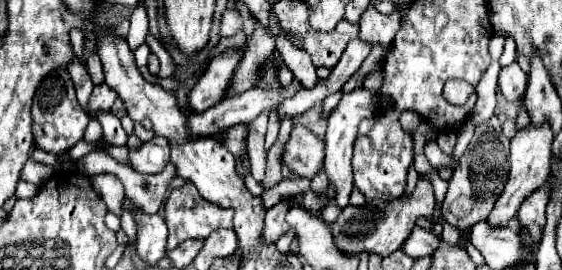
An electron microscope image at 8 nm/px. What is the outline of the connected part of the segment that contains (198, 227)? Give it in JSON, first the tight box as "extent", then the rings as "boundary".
{"extent":[166,183,232,251],"boundary":[[[186,183],[180,189],[174,189],[172,195],[166,201],[166,225],[168,225],[168,245],[166,249],[172,251],[186,239],[206,239],[210,233],[218,229],[232,229],[232,213],[228,209],[222,209],[210,201],[204,201],[202,195],[198,195],[198,189],[192,183]]]}

